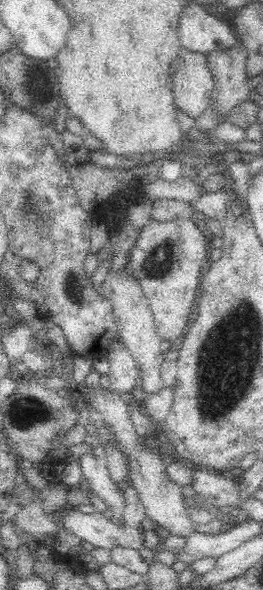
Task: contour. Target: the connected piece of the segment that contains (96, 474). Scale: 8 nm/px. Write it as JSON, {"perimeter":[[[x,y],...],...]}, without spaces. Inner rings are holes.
{"perimeter":[[[98,445],[82,453],[78,463],[84,485],[97,494],[116,515],[121,512],[124,508],[123,493],[118,490],[116,482],[110,479],[105,446]]]}

